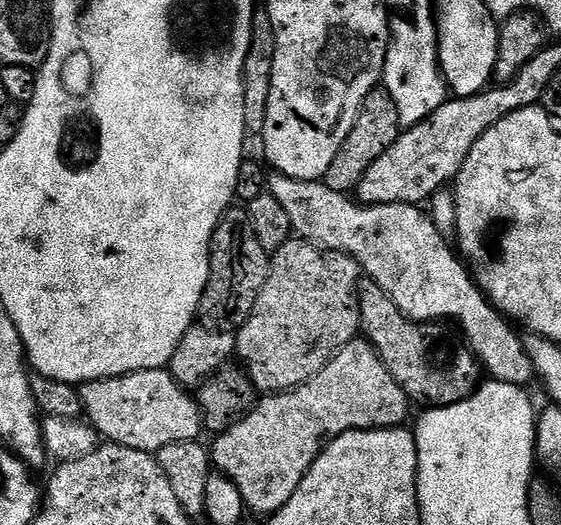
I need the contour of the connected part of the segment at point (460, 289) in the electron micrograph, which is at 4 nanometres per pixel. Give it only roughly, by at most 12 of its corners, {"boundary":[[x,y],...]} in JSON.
{"boundary":[[279,173],[299,238],[341,251],[415,323],[453,319],[495,382],[536,370],[419,206]]}

